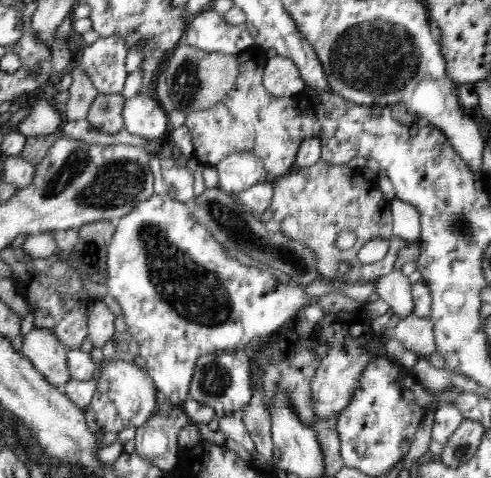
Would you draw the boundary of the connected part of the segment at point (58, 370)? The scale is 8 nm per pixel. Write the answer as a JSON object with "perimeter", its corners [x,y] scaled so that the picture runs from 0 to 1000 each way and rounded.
{"perimeter":[[[69,684],[49,703],[45,732],[47,743],[106,808],[128,816],[145,787],[134,753],[136,730],[122,720],[114,697]]]}

